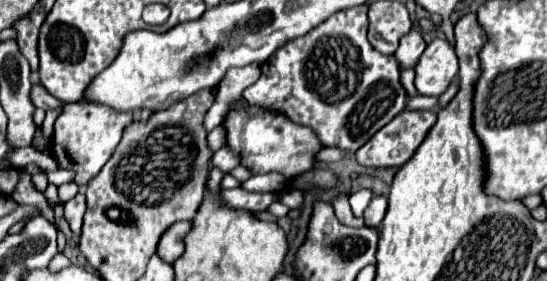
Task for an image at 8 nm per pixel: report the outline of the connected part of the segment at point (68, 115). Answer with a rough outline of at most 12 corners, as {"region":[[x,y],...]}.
{"region":[[71,103],[55,121],[53,151],[85,185],[111,159],[131,113]]}

